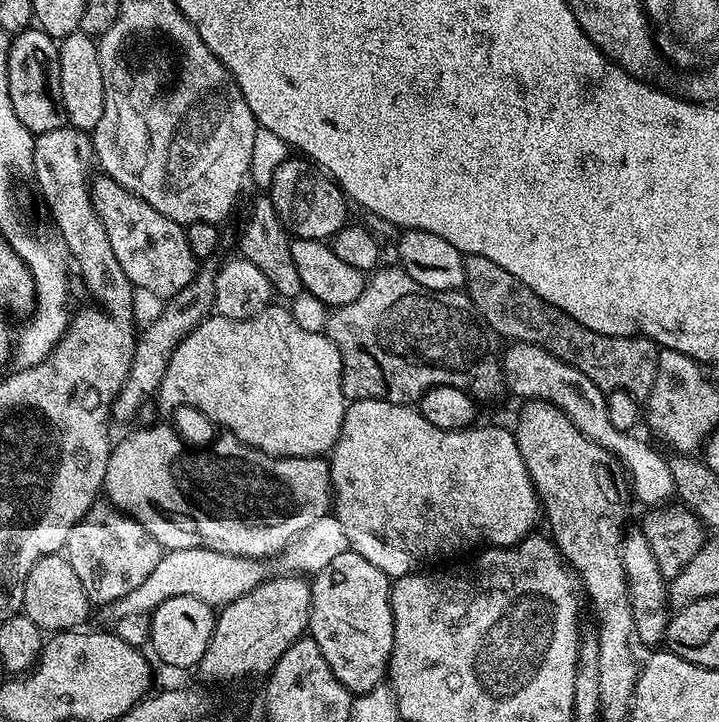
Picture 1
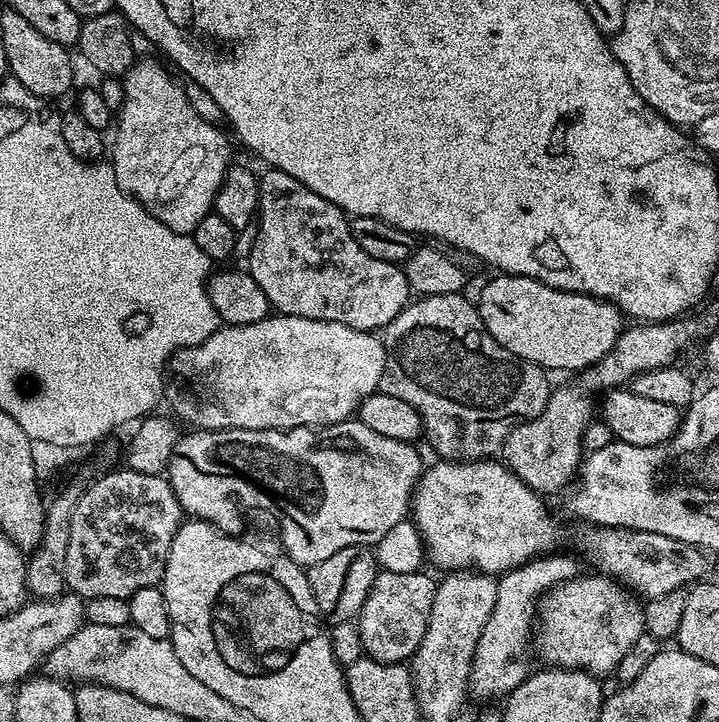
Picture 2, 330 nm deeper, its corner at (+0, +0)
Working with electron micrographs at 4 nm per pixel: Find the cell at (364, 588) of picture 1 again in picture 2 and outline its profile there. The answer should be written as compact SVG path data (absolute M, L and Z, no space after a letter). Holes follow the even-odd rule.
M377 571L358 617L360 641L367 659L383 664L404 664L416 651L426 632L437 586L437 581L431 580L426 572L394 574Z

